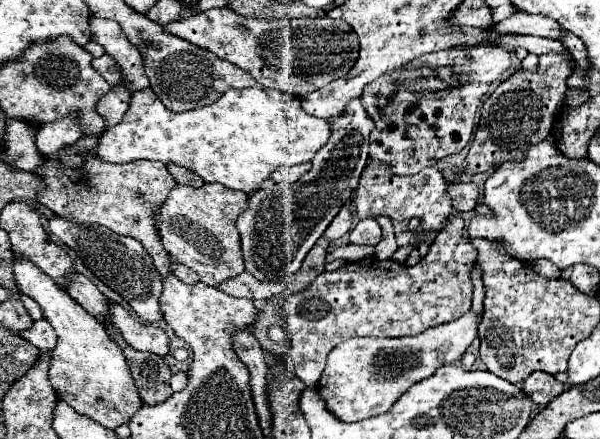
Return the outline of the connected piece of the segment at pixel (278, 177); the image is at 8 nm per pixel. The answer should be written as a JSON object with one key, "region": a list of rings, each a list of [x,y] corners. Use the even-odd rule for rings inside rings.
{"region":[[[307,163],[305,165],[295,165],[295,167],[279,167],[271,173],[271,179],[275,183],[293,183],[295,179],[299,179],[303,175],[303,171],[307,171]]]}

